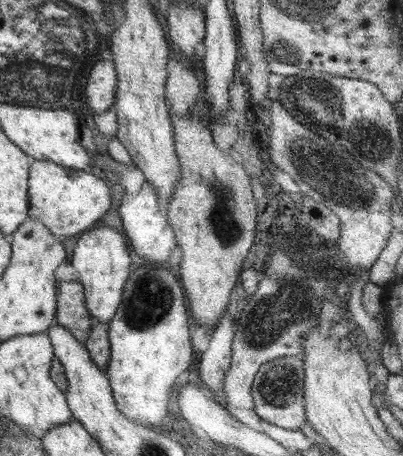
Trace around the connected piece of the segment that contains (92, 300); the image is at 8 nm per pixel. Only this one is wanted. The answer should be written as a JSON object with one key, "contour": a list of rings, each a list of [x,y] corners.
{"contour":[[[92,227],[81,236],[73,249],[71,265],[77,270],[79,283],[83,286],[86,308],[94,322],[108,323],[116,314],[125,284],[132,272],[131,253],[125,235],[111,227]]]}

